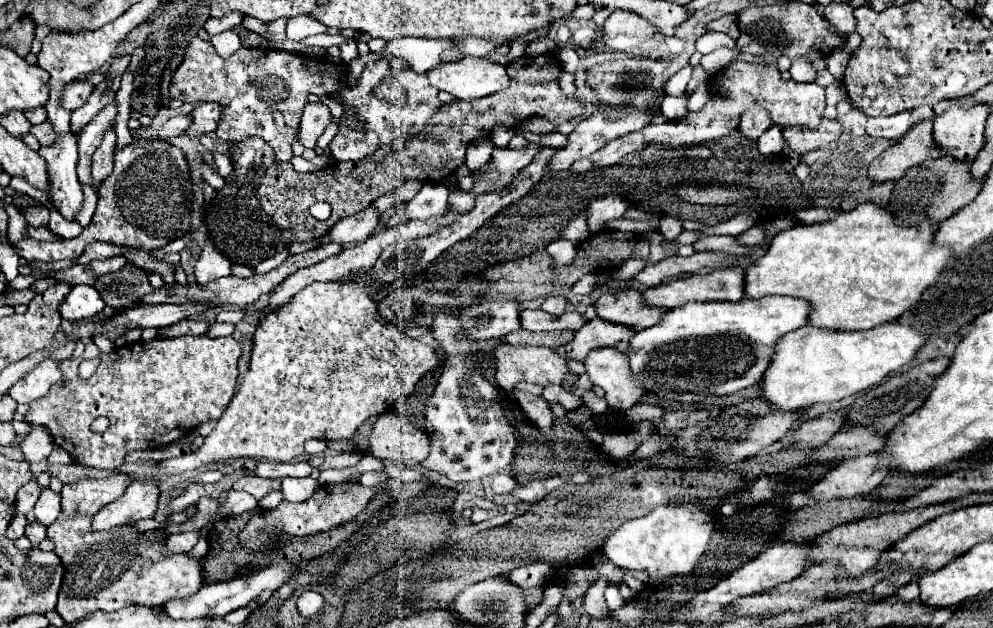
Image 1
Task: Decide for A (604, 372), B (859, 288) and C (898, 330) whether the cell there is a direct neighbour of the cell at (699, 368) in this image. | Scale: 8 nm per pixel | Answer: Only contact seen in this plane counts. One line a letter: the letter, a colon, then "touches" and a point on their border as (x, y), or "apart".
A: touches (631, 374)
B: touches (785, 295)
C: touches (773, 349)

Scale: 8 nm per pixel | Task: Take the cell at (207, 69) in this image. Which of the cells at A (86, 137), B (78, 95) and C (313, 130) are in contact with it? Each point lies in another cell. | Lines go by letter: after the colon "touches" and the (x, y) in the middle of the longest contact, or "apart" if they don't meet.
A: apart
B: apart
C: touches (301, 118)

